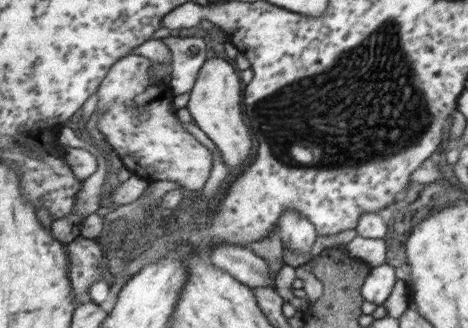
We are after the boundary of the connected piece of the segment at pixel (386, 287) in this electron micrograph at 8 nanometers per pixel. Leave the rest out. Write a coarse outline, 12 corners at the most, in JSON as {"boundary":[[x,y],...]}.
{"boundary":[[388,263],[372,267],[360,288],[365,301],[381,305],[397,281]]}

